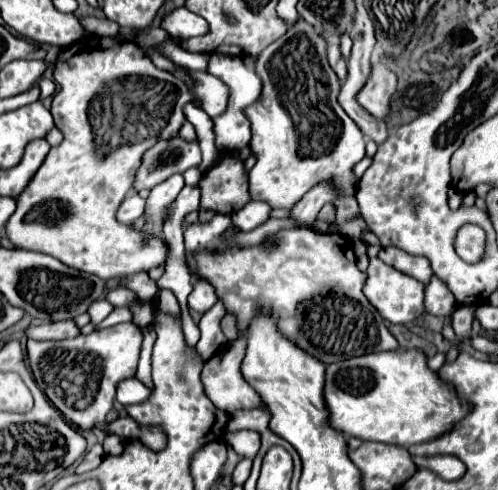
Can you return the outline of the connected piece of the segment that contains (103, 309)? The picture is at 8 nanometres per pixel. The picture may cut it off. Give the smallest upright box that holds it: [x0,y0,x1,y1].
[88,299,114,325]

